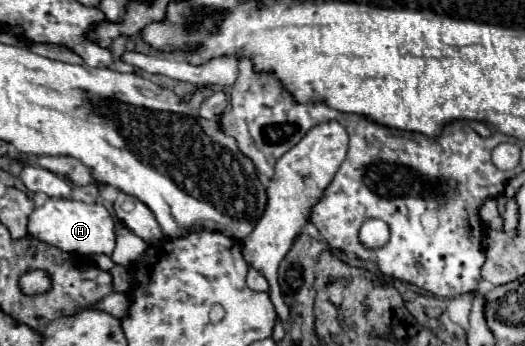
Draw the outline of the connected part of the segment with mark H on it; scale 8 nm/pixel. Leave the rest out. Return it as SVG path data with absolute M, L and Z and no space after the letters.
M70 198L48 200L44 206L36 208L28 220L28 234L46 244L62 248L64 252L74 252L82 256L92 254L110 256L116 246L114 220L108 214L108 210L102 204L84 204Z

